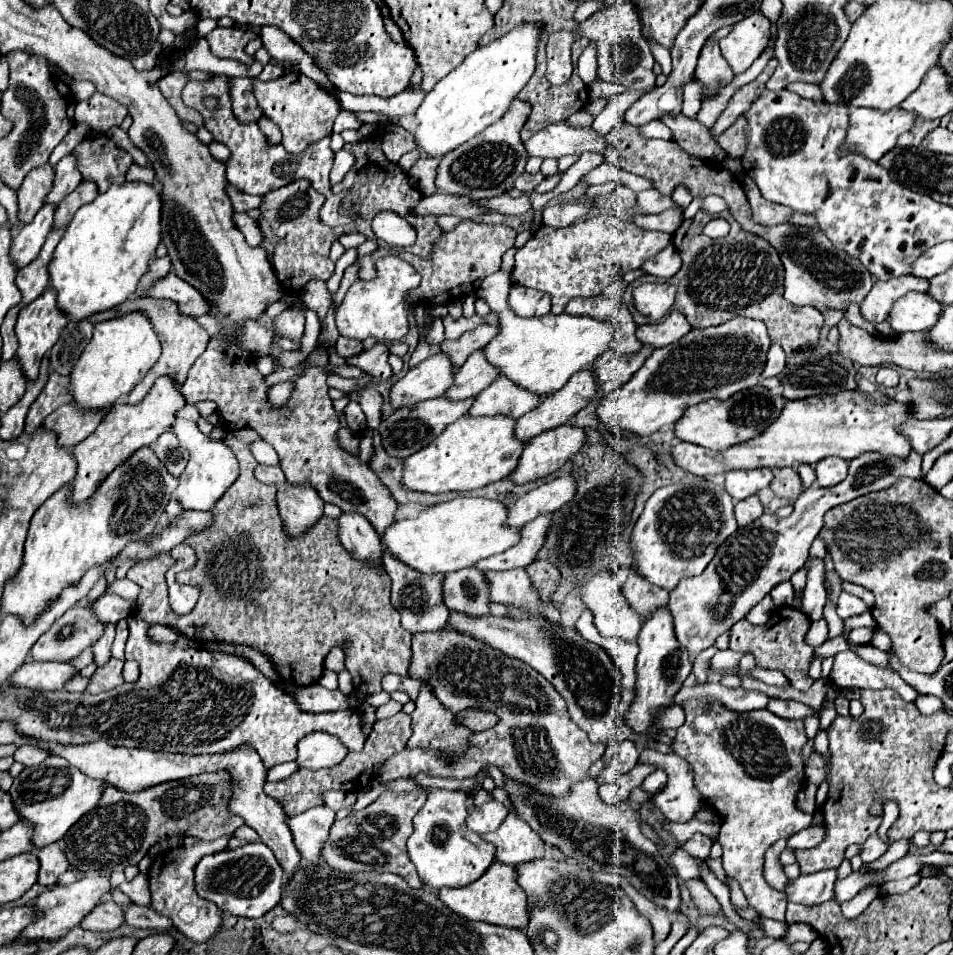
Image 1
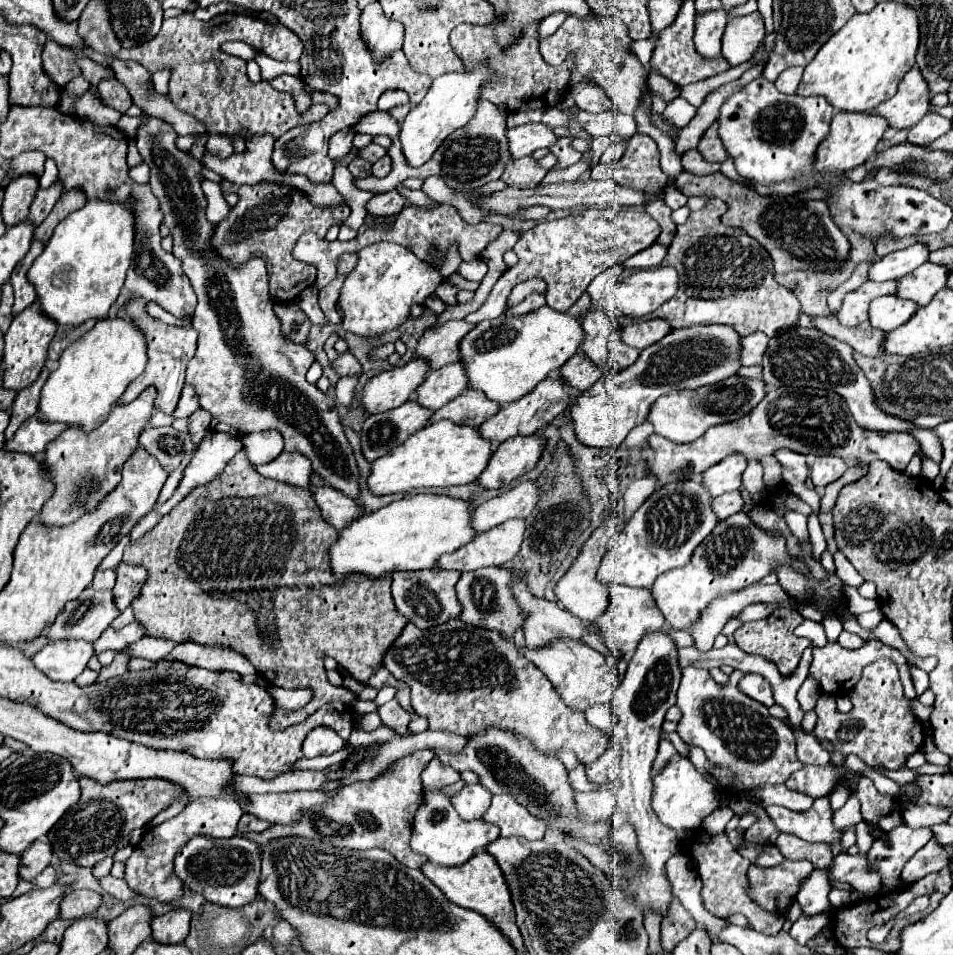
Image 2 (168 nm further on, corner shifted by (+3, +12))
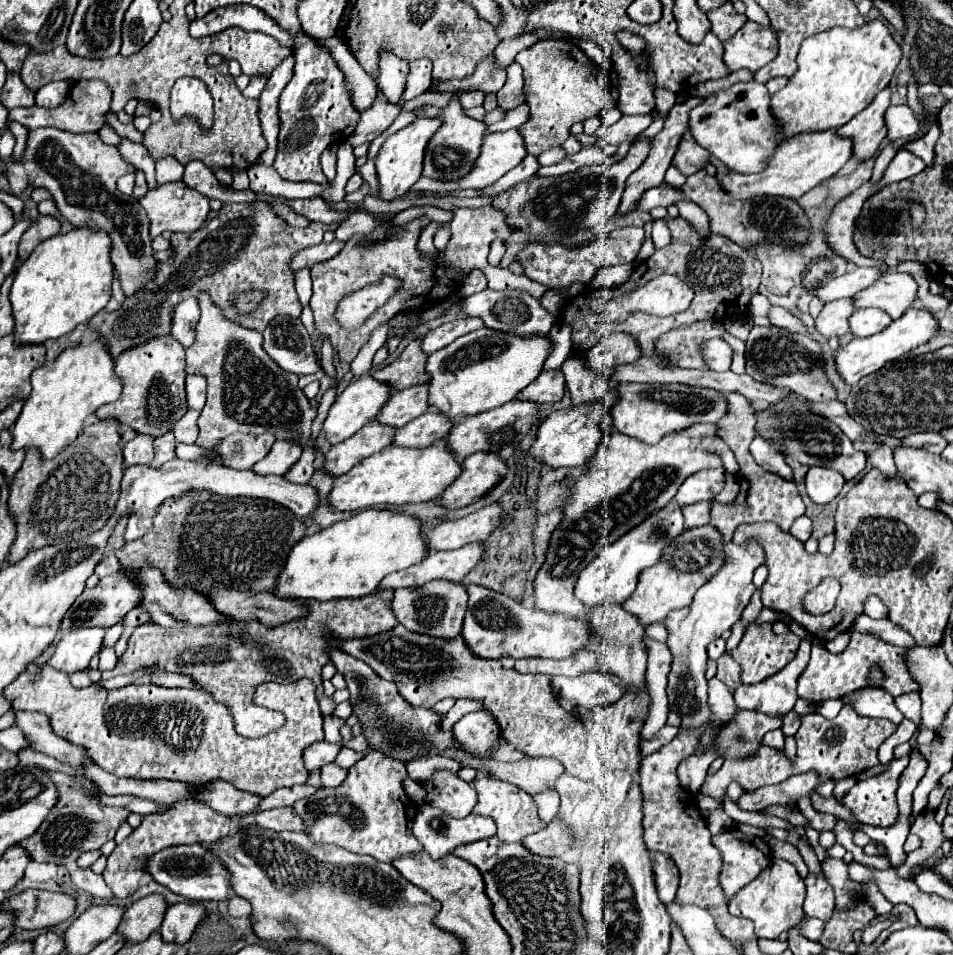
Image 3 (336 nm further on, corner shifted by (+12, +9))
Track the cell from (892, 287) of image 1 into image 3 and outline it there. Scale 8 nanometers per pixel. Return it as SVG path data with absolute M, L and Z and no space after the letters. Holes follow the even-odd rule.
M837 299L833 303L827 303L823 307L823 311L819 313L819 317L815 319L817 331L825 337L841 337L849 331L849 317L855 311L853 299Z

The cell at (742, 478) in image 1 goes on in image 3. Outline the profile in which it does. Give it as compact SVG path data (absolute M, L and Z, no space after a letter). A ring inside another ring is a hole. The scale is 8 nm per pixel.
M703 469L693 473L685 479L685 483L679 487L679 493L675 495L675 501L679 505L691 505L697 501L715 499L715 495L725 485L725 469Z

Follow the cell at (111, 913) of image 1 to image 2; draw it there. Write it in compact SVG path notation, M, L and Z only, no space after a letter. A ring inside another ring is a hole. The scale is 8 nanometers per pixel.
M70 890L60 902L60 918L78 920L94 914L102 904L102 896L94 890Z

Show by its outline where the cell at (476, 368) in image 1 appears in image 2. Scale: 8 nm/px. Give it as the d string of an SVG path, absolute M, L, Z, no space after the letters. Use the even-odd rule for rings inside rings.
M460 362L448 364L440 370L430 370L428 376L424 376L424 382L414 392L414 400L428 410L438 410L460 396L466 390L466 384L464 366Z

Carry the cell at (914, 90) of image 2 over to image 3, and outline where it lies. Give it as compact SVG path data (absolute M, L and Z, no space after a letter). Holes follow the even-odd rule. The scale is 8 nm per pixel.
M885 87L869 107L855 115L849 123L839 127L839 135L853 137L853 153L859 159L869 159L877 153L881 141L887 137L885 111L891 105L891 89Z

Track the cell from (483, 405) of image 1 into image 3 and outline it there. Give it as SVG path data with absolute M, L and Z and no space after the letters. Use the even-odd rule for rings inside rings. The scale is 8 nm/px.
M427 411L405 427L397 429L393 443L399 447L427 447L435 439L445 439L451 427L453 421L447 419L447 415L443 415L441 411Z

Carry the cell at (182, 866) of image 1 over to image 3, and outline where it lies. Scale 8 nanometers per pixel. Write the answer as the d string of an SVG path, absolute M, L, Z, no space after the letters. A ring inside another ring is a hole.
M197 799L179 801L163 813L147 815L141 821L141 825L137 829L133 829L133 833L113 849L113 853L107 859L107 867L103 871L105 883L111 887L115 897L127 899L141 887L143 877L149 875L147 873L147 861L157 851L171 847L171 845L189 845L189 843L211 845L211 843L227 837L229 833L231 833L231 817L219 815L207 803L197 801Z

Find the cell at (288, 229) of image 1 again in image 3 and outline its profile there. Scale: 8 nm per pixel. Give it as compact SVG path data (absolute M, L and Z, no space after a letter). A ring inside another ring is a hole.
M265 201L227 203L211 219L207 219L199 231L191 235L173 233L171 245L177 251L175 259L159 263L155 283L151 283L147 291L139 291L139 295L125 299L119 311L99 311L91 319L91 325L101 337L107 339L111 355L117 357L119 351L125 351L125 347L133 347L135 343L147 341L155 335L169 333L171 307L175 307L179 299L197 297L199 291L207 291L215 303L227 305L227 313L233 317L231 321L243 323L247 329L263 331L267 323L281 313L299 317L301 303L295 293L295 275L287 267L287 259L291 259L291 251L297 251L299 247L321 243L323 233L335 227L337 223L327 225L321 221L311 221L307 229L293 229ZM251 289L263 291L265 297L253 313L239 313L233 299Z

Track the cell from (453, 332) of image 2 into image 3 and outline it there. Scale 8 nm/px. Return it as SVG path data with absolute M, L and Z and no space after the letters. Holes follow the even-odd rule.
M421 337L413 339L393 363L375 371L373 377L379 381L387 381L393 387L393 391L425 383L429 381L429 373L425 369L427 357L429 355L421 349Z

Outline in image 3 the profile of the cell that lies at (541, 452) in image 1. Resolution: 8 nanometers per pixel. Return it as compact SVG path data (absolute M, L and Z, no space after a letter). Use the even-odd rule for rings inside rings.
M479 451L463 459L461 465L463 465L463 473L441 495L441 505L449 509L475 503L479 497L489 493L507 473L505 461L495 453Z

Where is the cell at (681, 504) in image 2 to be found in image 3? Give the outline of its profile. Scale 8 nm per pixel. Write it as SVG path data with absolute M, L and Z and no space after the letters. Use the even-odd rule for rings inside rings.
M671 503L669 507L657 509L651 513L643 523L627 531L623 537L619 537L615 543L607 545L603 551L599 551L597 559L593 559L579 575L575 585L575 595L579 601L583 601L587 607L595 607L599 603L611 601L611 603L623 603L637 587L637 579L643 569L649 569L661 561L663 549L681 533L687 531L685 519L683 519L683 507L677 503Z

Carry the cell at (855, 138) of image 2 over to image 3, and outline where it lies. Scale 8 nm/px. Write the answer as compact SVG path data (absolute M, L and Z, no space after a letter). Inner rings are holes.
M837 129L801 133L783 141L777 147L777 153L773 155L765 171L757 175L729 173L719 183L725 191L731 191L731 195L735 195L737 199L749 199L751 195L781 195L781 197L799 199L809 189L817 187L825 179L831 179L851 159L853 155L851 147L853 147L853 139L837 135Z

